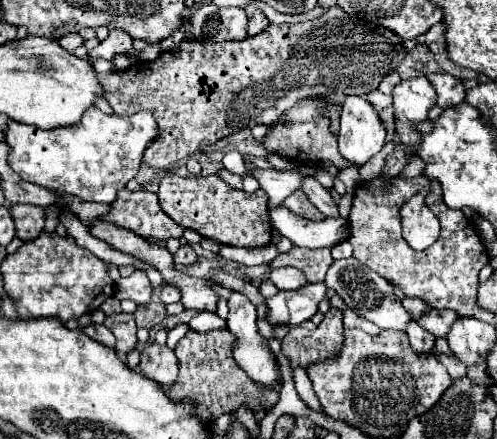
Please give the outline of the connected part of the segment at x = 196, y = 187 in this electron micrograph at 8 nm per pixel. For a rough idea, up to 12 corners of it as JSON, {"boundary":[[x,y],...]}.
{"boundary":[[167,174],[163,212],[203,238],[271,244],[267,194]]}

